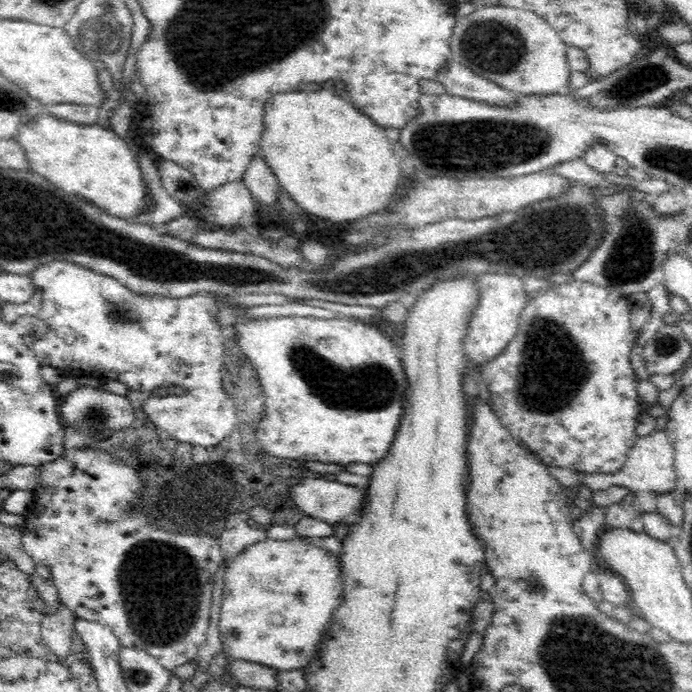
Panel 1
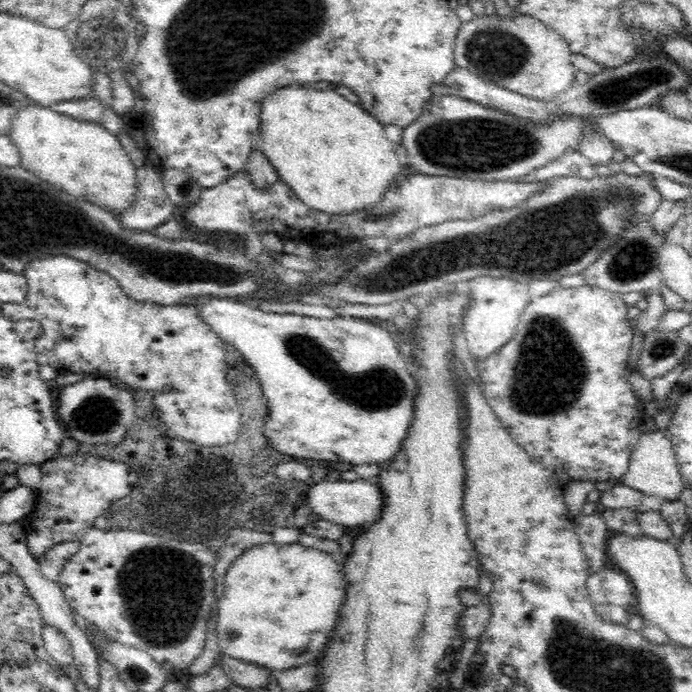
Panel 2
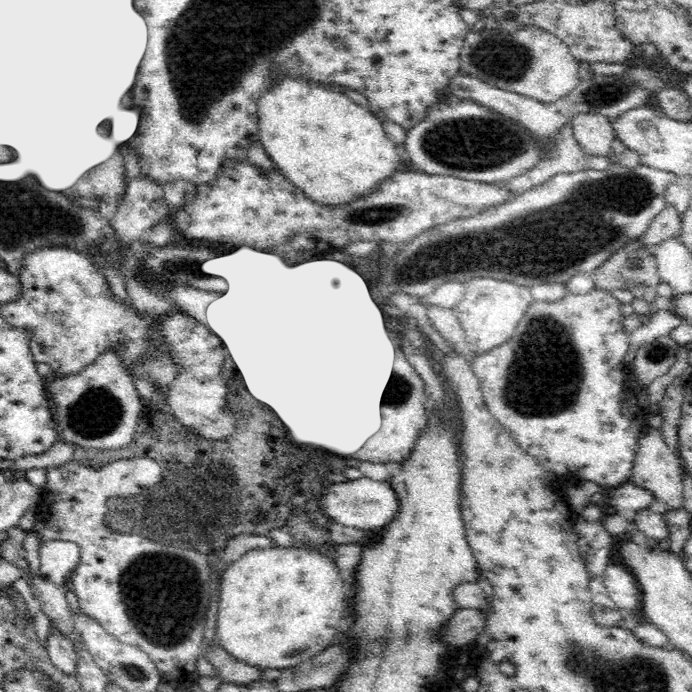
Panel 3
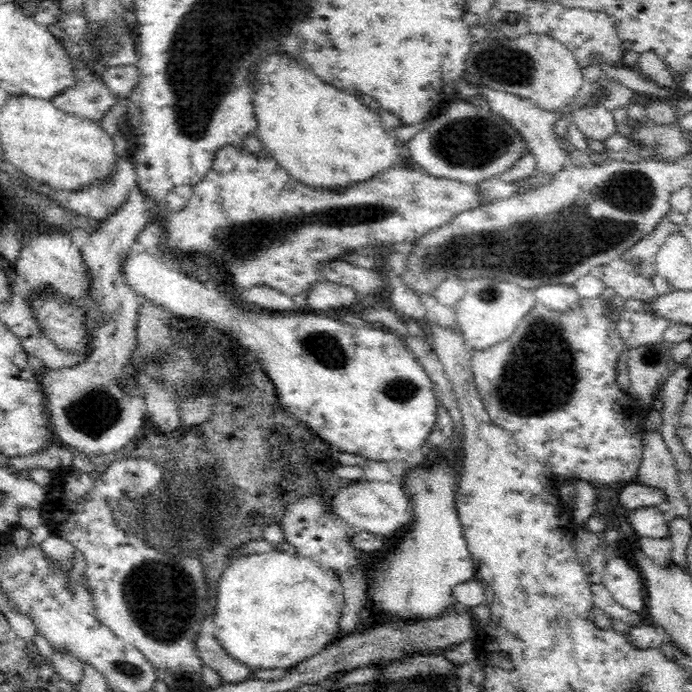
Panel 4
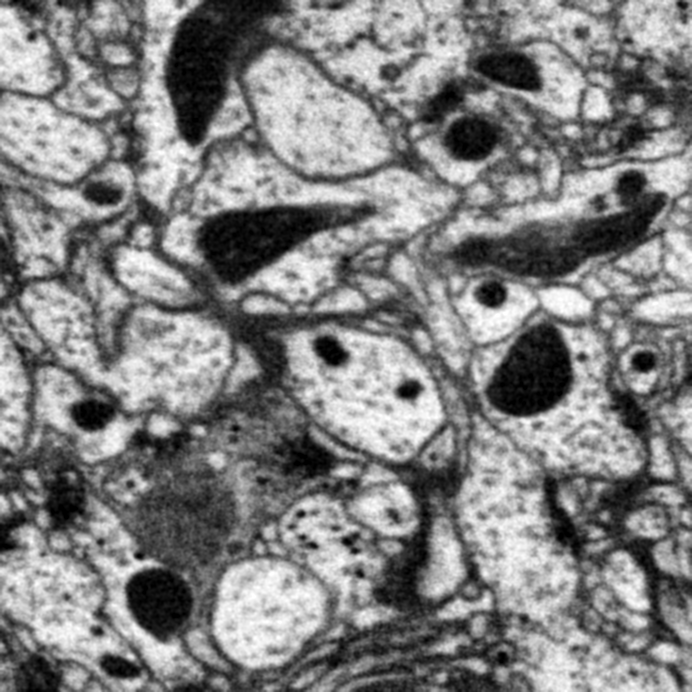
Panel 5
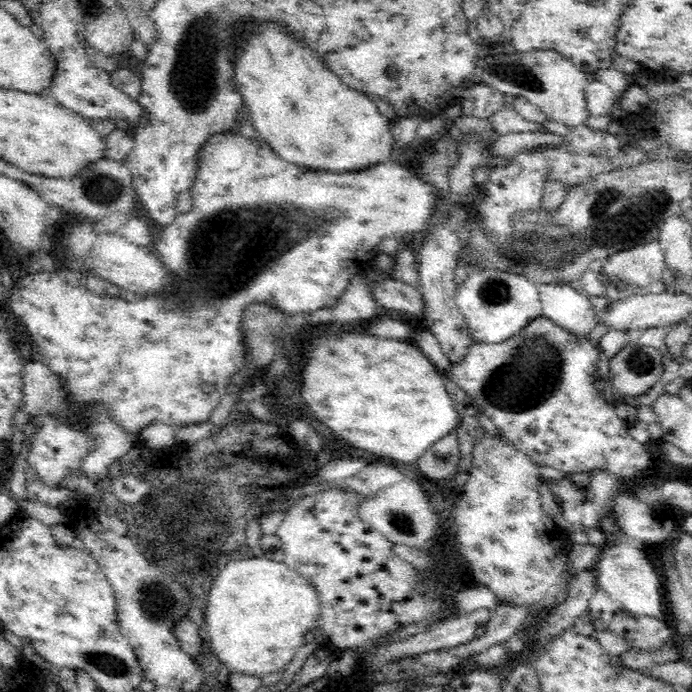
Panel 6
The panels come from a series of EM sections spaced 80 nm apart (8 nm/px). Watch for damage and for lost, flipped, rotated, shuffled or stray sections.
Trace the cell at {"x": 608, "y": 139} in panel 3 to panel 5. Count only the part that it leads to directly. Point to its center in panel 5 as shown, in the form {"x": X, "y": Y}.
{"x": 598, "y": 107}

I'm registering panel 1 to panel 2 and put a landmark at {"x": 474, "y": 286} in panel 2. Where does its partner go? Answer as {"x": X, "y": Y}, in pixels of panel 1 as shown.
{"x": 474, "y": 286}

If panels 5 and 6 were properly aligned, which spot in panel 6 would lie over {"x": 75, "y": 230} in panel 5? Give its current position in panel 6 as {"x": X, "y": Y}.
{"x": 75, "y": 230}

